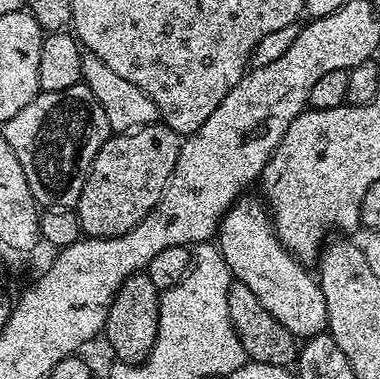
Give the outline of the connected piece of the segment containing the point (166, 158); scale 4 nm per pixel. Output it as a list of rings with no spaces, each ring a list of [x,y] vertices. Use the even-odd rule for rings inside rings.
[[[162,121],[139,127],[136,131],[112,134],[101,145],[85,177],[77,204],[84,236],[108,239],[129,233],[161,201],[165,185],[177,165],[181,136]]]

